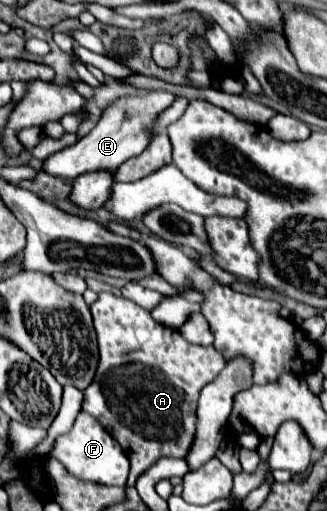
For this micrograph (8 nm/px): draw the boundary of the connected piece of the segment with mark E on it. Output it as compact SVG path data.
M147 91L147 93L137 93L137 95L127 95L127 97L115 99L101 113L101 119L97 121L93 131L89 135L85 135L83 139L79 139L77 145L65 147L59 153L51 155L45 161L43 171L51 173L55 177L63 177L63 179L75 179L87 171L117 169L123 161L139 155L149 145L153 123L167 107L171 107L173 99L175 97L167 91Z

